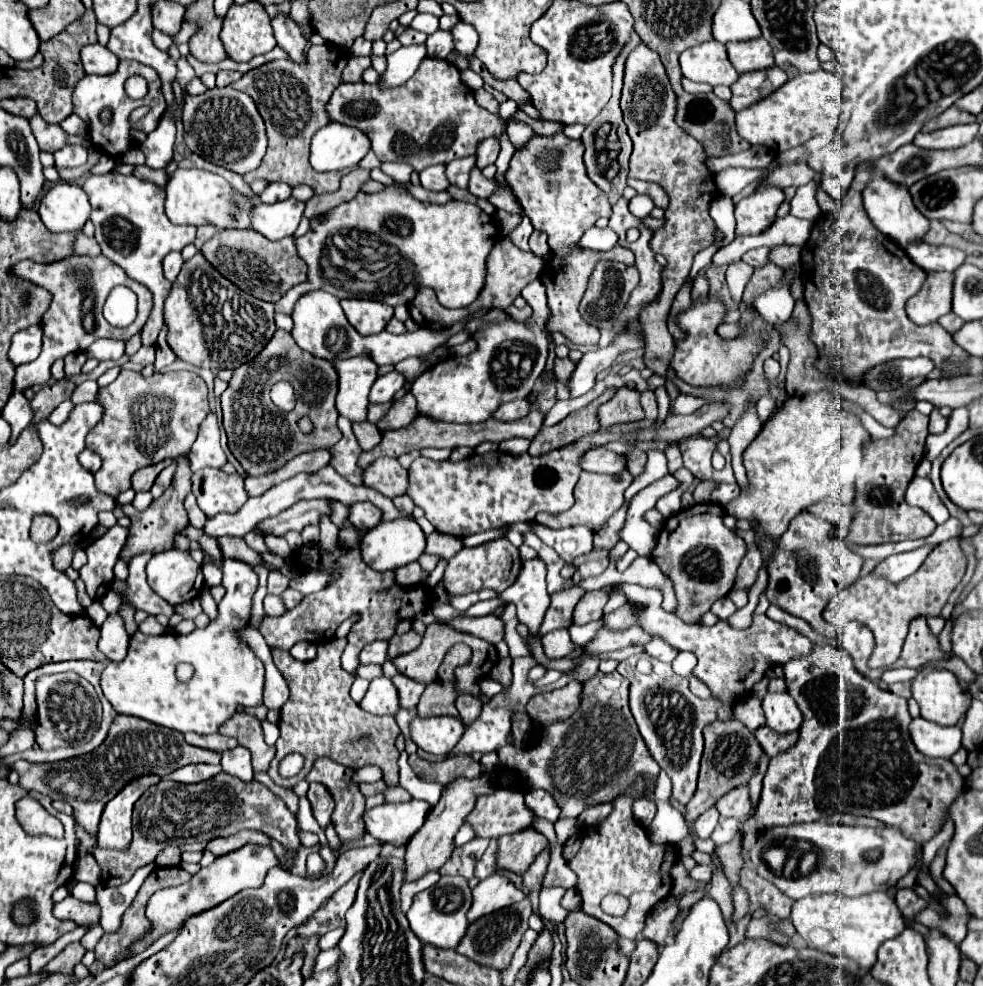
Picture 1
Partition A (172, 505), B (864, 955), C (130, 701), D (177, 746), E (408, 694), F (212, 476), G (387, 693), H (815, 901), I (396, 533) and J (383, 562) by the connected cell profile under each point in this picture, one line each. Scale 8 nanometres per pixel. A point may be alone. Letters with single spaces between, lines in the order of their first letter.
A
B H
C
D
E
F
G
I J

